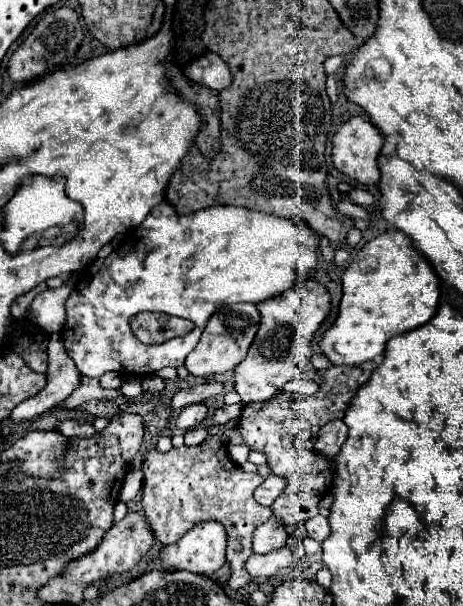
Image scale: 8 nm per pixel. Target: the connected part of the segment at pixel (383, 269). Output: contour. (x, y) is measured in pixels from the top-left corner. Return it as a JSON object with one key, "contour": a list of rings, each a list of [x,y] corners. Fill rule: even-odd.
{"contour":[[[392,230],[386,232],[370,242],[366,242],[358,254],[354,256],[346,272],[342,274],[342,300],[340,300],[340,312],[334,324],[324,332],[320,340],[320,348],[324,356],[334,366],[350,366],[350,364],[362,364],[368,360],[376,360],[382,352],[386,342],[396,336],[410,332],[422,324],[426,324],[438,308],[438,278],[428,264],[428,260],[412,248],[412,240],[406,238],[406,234]]]}

